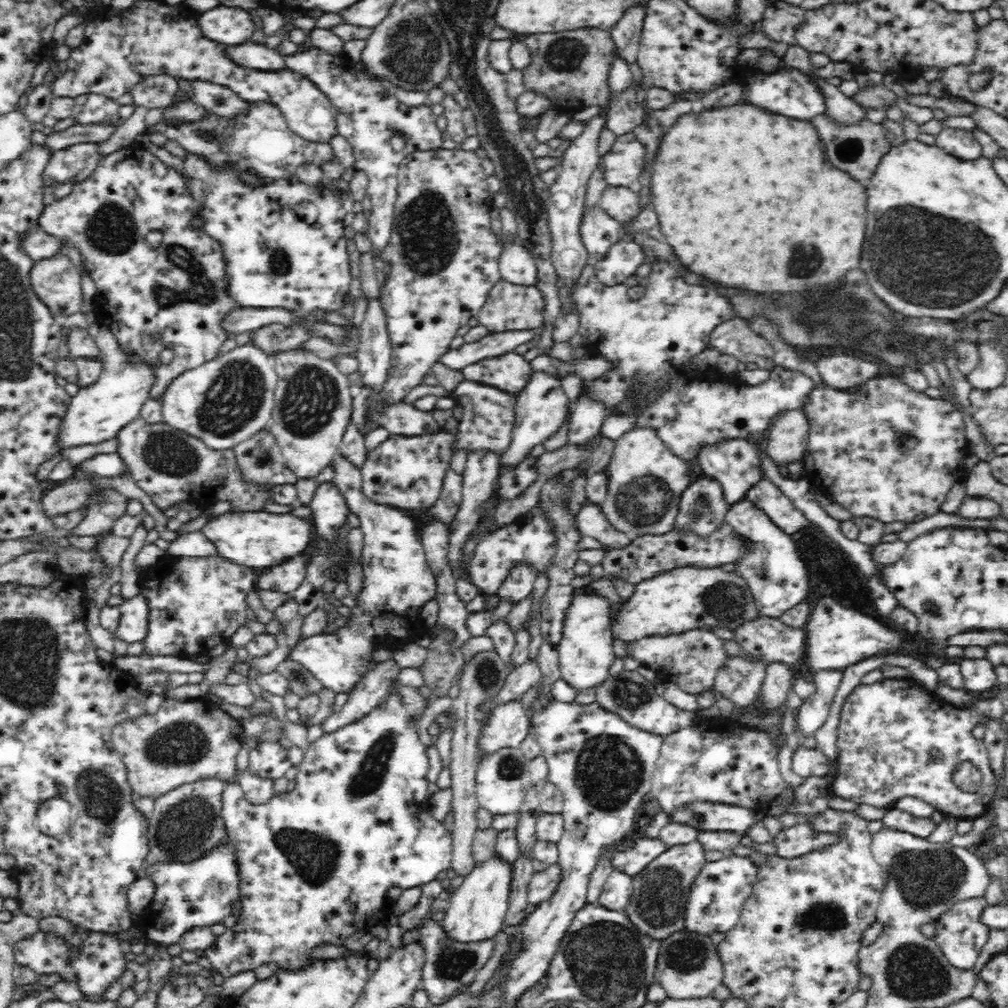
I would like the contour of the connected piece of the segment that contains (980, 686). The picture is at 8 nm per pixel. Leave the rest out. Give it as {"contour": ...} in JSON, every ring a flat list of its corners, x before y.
{"contour":[[970,658,962,660,963,689,972,692,984,692,994,689,997,678,993,671,993,664,984,658]]}

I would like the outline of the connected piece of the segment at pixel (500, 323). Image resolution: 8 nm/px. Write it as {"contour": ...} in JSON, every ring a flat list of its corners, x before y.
{"contour":[[500,278,488,289,484,304,474,317,477,324,484,326,490,333,510,330,538,330,543,323,543,300,534,285,512,284]]}

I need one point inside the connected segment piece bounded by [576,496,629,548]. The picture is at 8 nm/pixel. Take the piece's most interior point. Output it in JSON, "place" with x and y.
{"place":[591,518]}

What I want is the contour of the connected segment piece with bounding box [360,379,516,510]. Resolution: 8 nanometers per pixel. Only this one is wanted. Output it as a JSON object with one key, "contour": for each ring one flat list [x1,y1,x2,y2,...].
{"contour":[[462,379,456,388,450,391,450,396,457,404,456,432,446,432,438,426,437,431,424,432,416,436,390,435,380,446,367,454,360,466,363,476,363,492,366,496,377,503,391,504,403,510,430,508,440,496,443,480,447,470,450,469,454,452,465,450,466,453,470,453,487,450,501,457,512,446,512,430,516,426,516,395,512,391,502,389,498,385]]}

